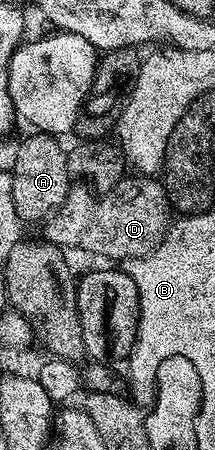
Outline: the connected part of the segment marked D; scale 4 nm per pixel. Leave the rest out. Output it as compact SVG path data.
M143 174L133 175L133 180L128 178L121 179L120 183L115 184L113 188L107 189L95 200L91 196L93 193L87 187L76 188L69 187L68 196L60 203L59 208L43 221L42 232L43 239L49 244L58 244L61 249L81 248L84 252L93 252L96 256L105 256L108 262L127 262L129 260L139 260L140 257L153 252L160 245L165 232L168 231L170 223L170 205L168 195L164 189L163 183L156 176L146 176Z

